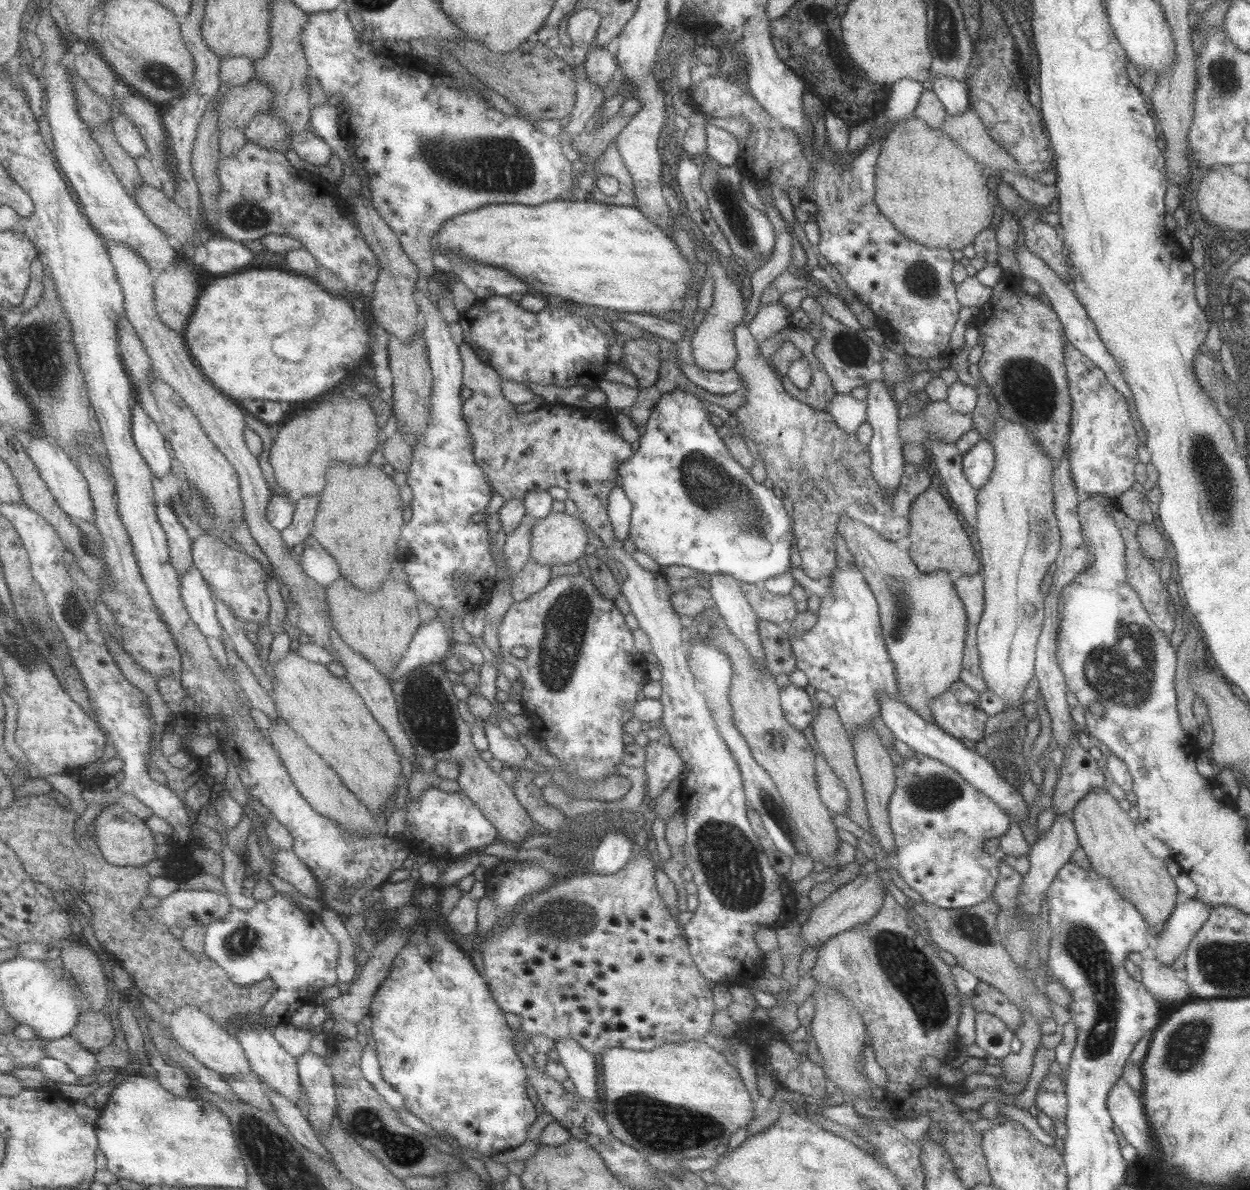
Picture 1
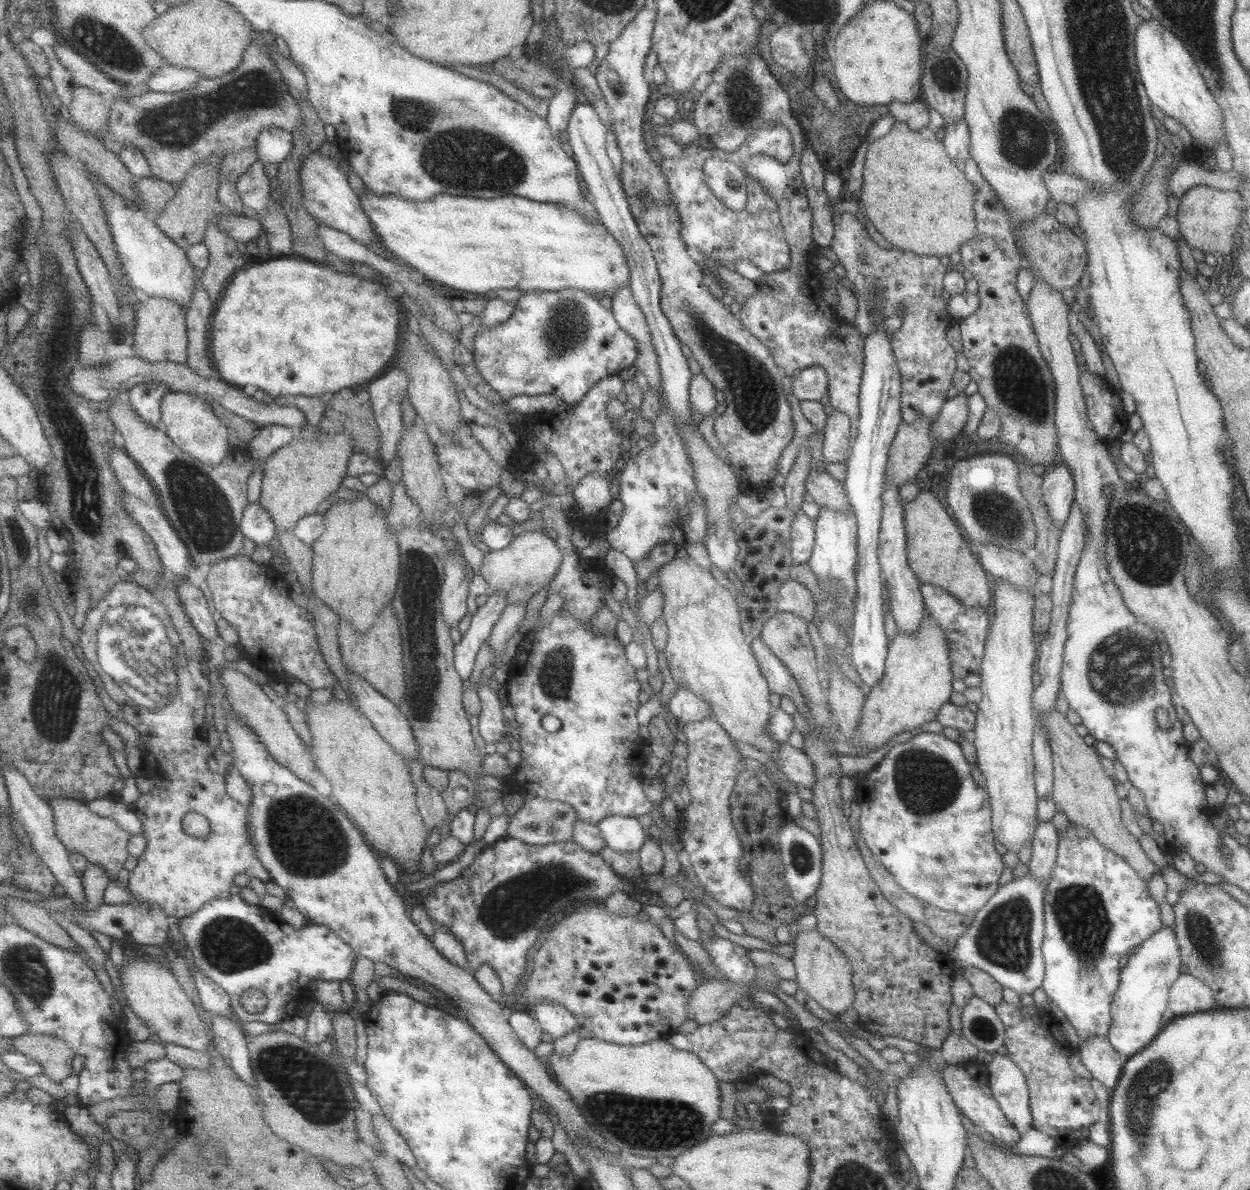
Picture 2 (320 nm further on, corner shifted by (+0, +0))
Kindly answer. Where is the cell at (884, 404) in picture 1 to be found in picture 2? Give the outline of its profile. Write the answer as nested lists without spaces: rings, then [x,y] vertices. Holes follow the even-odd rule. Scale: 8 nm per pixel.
[[[883,480],[883,493],[881,493],[883,509],[881,510],[881,523],[877,538],[877,556],[883,580],[888,583],[890,588],[890,613],[896,624],[896,630],[905,634],[912,634],[920,627],[925,604],[921,597],[919,580],[907,564],[907,539],[905,539],[905,525],[903,525],[903,505],[900,502],[897,490],[899,488],[891,487]]]

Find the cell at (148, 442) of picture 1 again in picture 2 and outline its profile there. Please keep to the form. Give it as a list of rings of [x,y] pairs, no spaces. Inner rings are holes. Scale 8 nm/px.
[[[142,382],[129,390],[129,400],[144,421],[163,431],[162,404],[170,391],[165,383]]]

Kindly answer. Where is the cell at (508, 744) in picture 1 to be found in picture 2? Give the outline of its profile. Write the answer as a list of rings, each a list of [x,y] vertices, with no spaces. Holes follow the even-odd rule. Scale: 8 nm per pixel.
[[[491,676],[480,677],[478,680],[478,694],[481,703],[481,714],[478,718],[478,733],[485,744],[495,744],[502,738],[505,730],[501,704],[495,695],[495,691],[487,685],[487,679]]]

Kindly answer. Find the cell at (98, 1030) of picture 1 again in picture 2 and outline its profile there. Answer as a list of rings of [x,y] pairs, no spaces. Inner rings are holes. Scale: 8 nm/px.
[[[23,1033],[12,1037],[12,1048],[33,1060],[41,1066],[43,1075],[54,1082],[59,1082],[73,1075],[73,1059],[78,1055],[66,1040],[46,1034]]]

